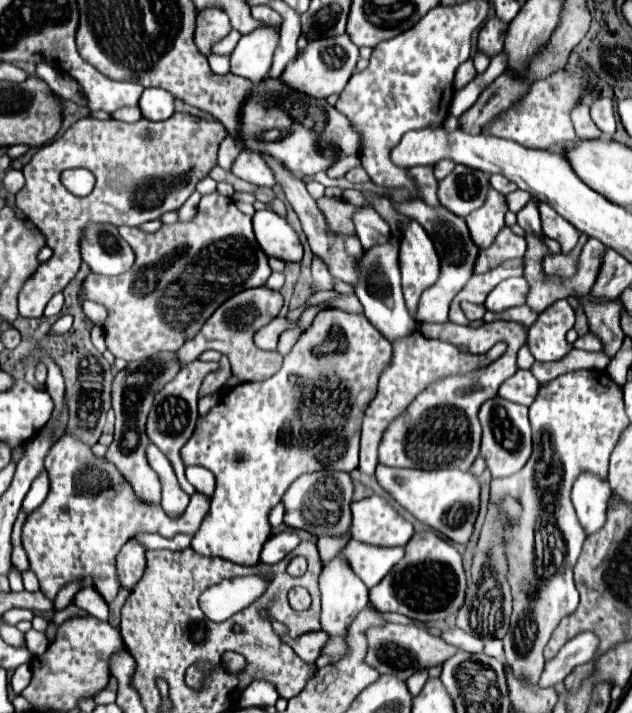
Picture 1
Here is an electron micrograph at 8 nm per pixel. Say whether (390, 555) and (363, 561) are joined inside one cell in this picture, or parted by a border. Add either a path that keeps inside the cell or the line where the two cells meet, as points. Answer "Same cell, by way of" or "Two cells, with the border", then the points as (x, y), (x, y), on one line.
Same cell, by way of (377, 560)

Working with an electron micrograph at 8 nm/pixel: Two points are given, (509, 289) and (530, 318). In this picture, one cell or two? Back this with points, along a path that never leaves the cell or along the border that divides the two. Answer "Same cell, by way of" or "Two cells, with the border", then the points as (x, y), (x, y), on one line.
Two cells, with the border (487, 311), (493, 311), (494, 313), (503, 313), (504, 311), (511, 309), (512, 307), (527, 304)

